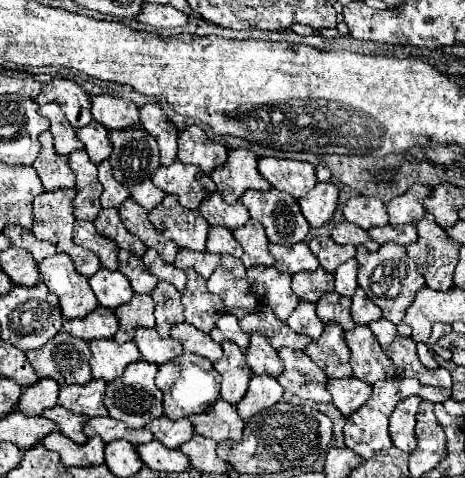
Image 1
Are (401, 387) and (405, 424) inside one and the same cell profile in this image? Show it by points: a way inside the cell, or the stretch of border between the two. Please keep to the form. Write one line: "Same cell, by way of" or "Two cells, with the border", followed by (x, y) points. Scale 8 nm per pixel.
Two cells, with the border (394, 445), (389, 434), (389, 424), (391, 414), (393, 414), (397, 404), (401, 400), (414, 395), (421, 398), (422, 401)

